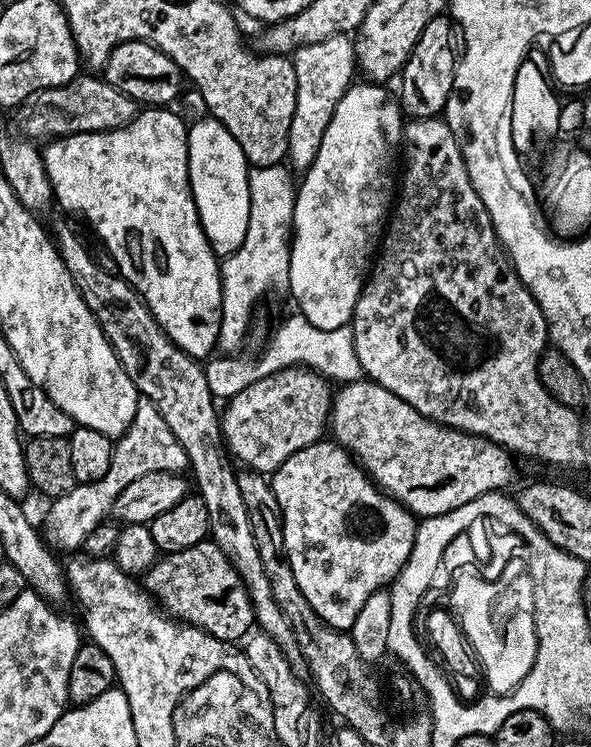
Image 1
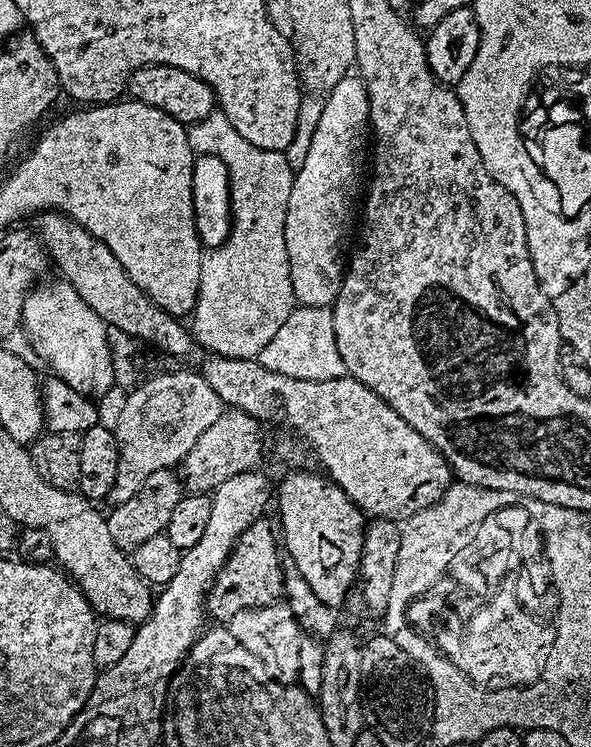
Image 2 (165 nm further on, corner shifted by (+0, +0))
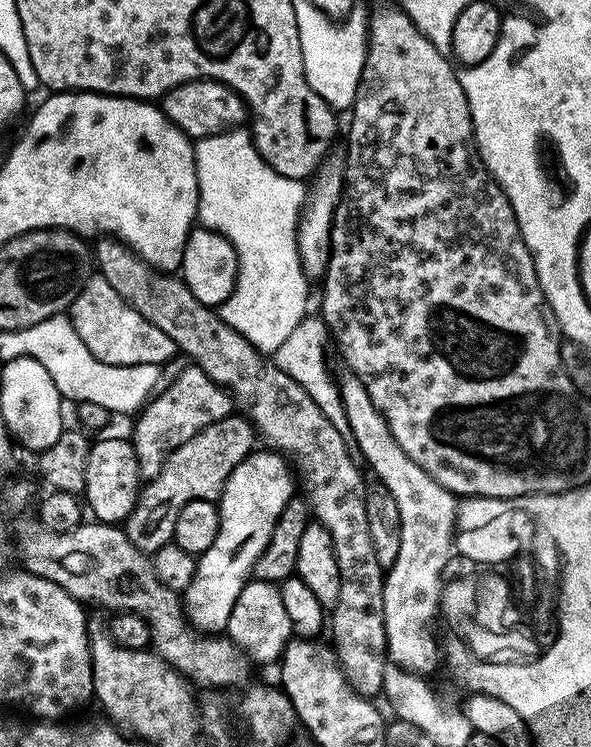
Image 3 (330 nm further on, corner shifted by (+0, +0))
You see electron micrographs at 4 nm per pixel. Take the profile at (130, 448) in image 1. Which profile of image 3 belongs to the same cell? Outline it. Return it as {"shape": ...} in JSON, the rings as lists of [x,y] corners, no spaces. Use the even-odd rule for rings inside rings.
{"shape":[[[187,366],[176,376],[176,381],[169,388],[161,387],[148,400],[135,417],[136,425],[132,428],[130,439],[140,467],[140,475],[145,481],[156,477],[166,458],[182,442],[194,438],[206,426],[226,418],[233,411],[234,401],[225,389],[206,375],[202,369]]]}

